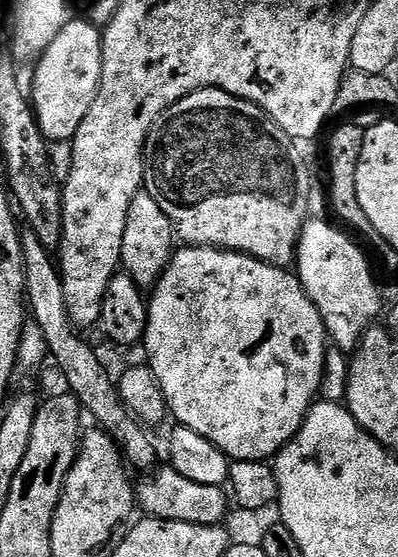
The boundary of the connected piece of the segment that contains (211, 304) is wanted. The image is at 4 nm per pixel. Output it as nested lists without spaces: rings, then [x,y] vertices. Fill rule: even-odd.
[[[190,244],[182,248],[184,250],[176,249],[172,253],[171,263],[167,265],[166,272],[155,283],[149,294],[147,332],[142,341],[142,345],[147,346],[148,360],[146,361],[149,363],[149,369],[154,372],[155,379],[161,384],[163,395],[167,397],[170,417],[172,419],[175,417],[174,421],[178,425],[205,436],[223,454],[226,454],[228,459],[236,462],[267,462],[274,459],[283,446],[289,444],[289,440],[293,440],[305,416],[320,397],[323,385],[323,365],[329,349],[329,337],[321,312],[306,294],[298,277],[282,266],[270,266],[268,262],[251,258],[247,254],[239,254],[236,250],[220,250],[213,246]]]

